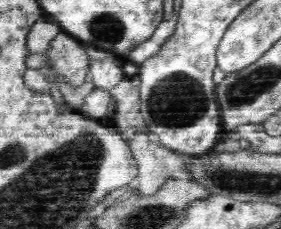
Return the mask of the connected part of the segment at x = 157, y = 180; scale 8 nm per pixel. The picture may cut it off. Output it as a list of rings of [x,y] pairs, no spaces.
[[[144,130],[136,132],[136,136],[129,141],[129,146],[137,162],[135,191],[140,196],[152,196],[166,180],[176,178],[176,172],[188,174],[188,167],[184,166],[188,155],[178,155],[162,144],[151,143]]]

